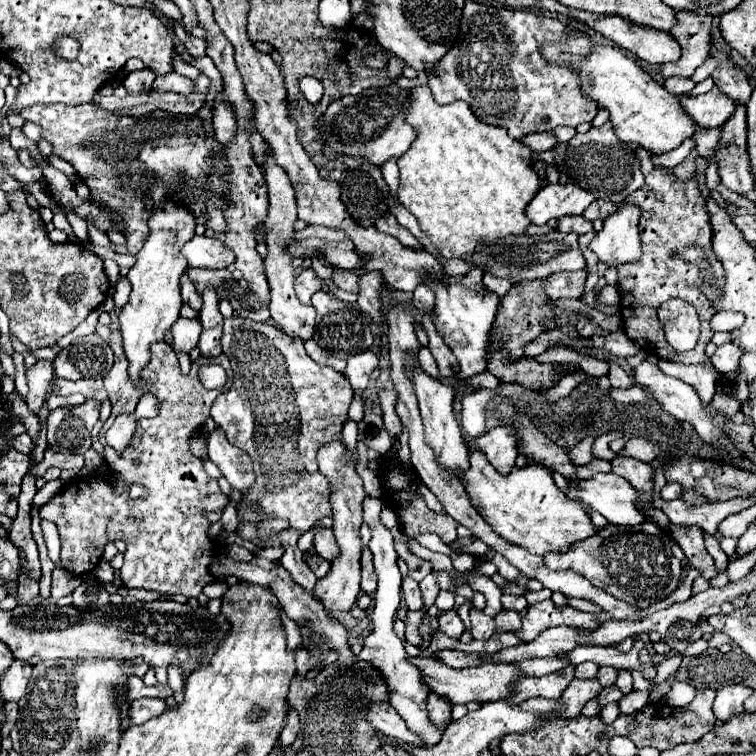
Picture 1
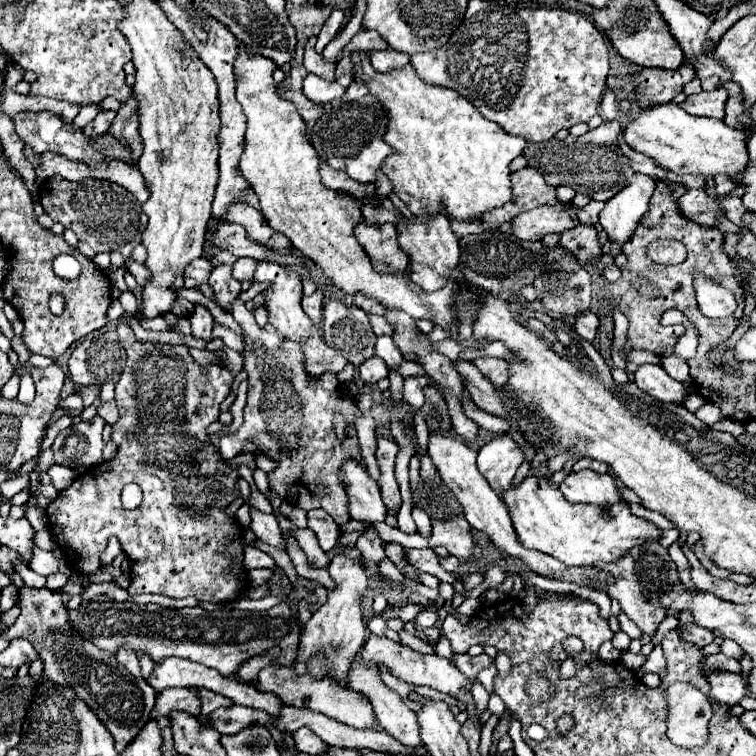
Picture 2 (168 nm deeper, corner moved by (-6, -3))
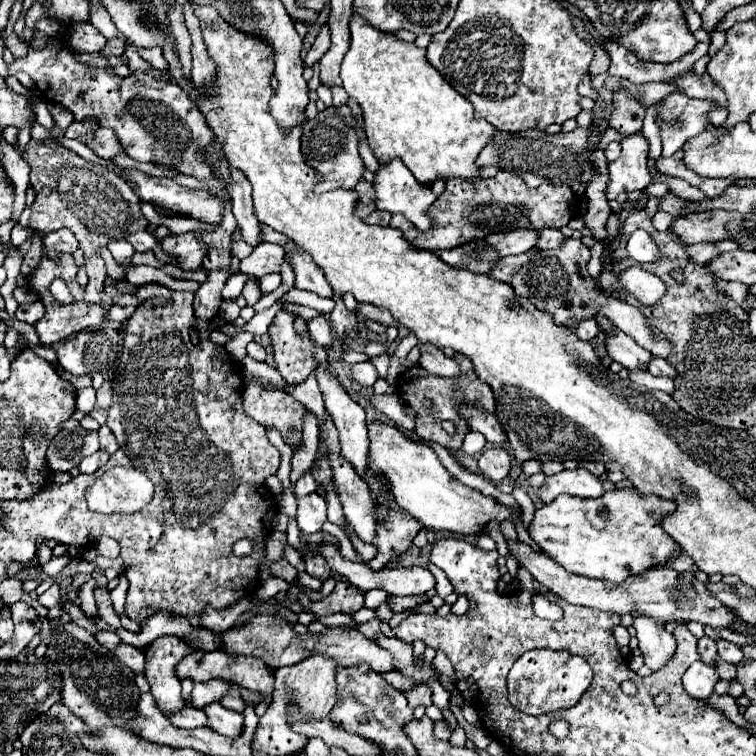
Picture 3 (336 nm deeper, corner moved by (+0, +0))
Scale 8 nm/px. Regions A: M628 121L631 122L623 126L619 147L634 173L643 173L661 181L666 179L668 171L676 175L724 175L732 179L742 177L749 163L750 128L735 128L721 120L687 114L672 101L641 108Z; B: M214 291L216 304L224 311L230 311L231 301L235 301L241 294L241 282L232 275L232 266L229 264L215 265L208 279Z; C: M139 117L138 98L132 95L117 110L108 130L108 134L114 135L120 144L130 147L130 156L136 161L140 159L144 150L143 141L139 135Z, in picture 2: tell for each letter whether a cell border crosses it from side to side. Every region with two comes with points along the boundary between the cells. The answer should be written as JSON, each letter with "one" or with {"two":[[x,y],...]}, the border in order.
{"A":{"two":[[621,138],[634,150],[644,153],[667,171]]},"B":"one","C":"one"}

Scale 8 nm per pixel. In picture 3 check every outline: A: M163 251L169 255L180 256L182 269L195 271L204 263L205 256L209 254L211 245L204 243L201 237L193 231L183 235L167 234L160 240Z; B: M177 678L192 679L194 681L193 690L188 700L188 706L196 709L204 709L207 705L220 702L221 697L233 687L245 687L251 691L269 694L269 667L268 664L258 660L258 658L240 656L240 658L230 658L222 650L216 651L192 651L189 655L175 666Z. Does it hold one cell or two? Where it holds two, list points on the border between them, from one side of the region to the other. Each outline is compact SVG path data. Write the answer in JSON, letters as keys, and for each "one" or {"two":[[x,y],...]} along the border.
{"A":"one","B":{"two":[[194,683],[221,678],[232,685]]}}

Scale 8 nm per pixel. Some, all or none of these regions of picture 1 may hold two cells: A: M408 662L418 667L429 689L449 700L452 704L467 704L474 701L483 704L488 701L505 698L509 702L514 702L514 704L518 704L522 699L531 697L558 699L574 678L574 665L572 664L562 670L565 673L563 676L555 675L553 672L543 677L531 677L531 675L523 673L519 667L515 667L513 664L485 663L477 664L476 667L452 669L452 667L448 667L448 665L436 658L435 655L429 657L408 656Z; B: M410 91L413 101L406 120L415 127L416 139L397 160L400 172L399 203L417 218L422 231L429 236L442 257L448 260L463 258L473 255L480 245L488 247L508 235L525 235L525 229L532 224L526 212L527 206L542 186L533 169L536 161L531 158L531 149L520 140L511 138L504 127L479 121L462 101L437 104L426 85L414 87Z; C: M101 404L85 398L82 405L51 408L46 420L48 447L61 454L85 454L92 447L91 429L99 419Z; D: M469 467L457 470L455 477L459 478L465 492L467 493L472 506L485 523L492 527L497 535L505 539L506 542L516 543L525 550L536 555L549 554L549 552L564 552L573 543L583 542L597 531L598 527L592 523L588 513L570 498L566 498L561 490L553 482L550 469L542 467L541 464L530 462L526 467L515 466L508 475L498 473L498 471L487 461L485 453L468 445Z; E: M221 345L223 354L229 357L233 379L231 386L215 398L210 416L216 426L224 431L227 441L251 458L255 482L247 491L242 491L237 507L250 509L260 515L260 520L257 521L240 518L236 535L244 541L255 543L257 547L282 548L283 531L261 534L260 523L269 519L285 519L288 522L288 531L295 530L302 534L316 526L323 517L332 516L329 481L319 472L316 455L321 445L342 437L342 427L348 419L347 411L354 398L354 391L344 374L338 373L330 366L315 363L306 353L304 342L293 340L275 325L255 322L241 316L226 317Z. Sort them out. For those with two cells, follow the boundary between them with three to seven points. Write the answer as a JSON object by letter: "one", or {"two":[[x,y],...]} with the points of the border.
{"A":{"two":[[530,677],[523,677],[514,686],[514,693],[507,698]]},"B":"one","C":"one","D":"one","E":"one"}

